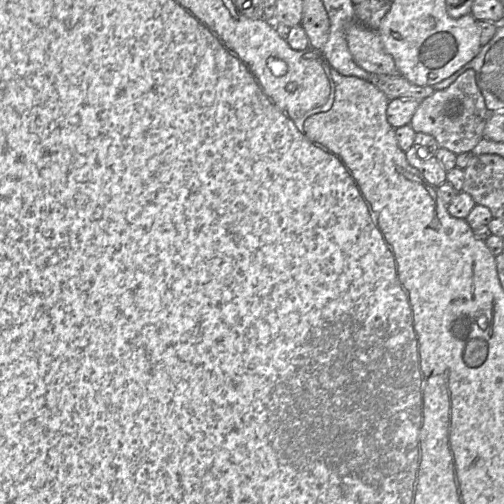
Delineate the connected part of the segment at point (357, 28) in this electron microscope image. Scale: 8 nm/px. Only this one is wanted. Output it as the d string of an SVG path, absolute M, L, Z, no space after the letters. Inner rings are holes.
M354 20L347 25L346 41L355 63L370 74L399 75L377 31Z

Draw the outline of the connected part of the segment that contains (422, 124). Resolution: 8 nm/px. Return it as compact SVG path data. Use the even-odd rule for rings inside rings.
M468 69L446 89L435 90L430 96L424 98L419 103L409 125L416 133L431 135L439 148L458 155L471 152L483 139L484 128L490 114L477 86L475 72Z

